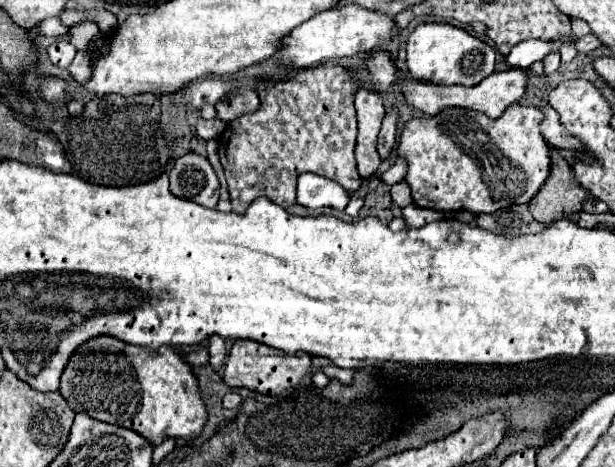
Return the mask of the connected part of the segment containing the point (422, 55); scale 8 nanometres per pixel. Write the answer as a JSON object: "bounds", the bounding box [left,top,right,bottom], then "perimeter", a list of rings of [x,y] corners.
{"bounds":[408,22,496,86],"perimeter":[[[424,22],[414,28],[408,38],[408,70],[414,78],[430,80],[442,86],[476,86],[486,76],[494,72],[496,52],[482,40],[470,36],[466,30],[456,28],[452,24],[438,24],[438,22]]]}

